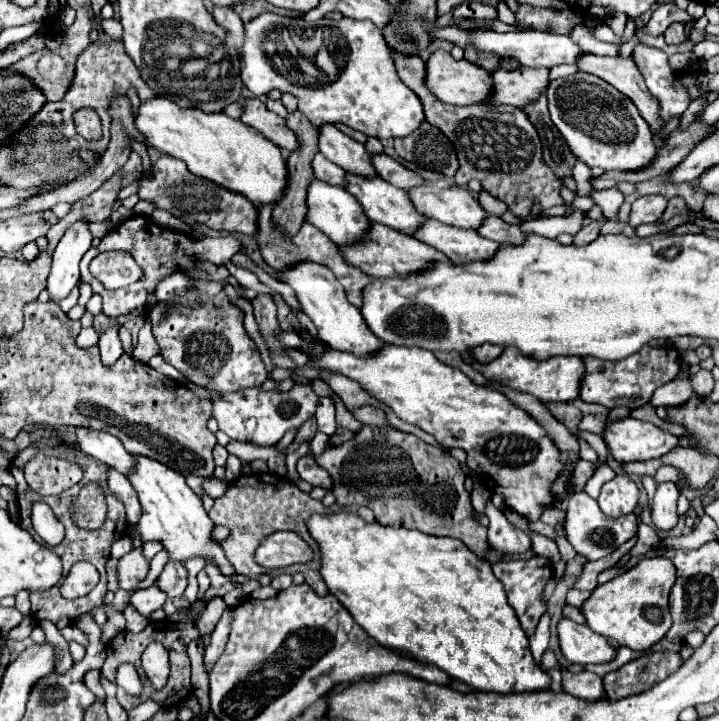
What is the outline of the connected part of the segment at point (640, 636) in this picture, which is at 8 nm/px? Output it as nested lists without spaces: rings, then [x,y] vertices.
[[[644,558],[624,574],[596,586],[590,598],[584,600],[580,610],[590,630],[616,642],[618,646],[642,652],[662,640],[672,626],[672,618],[668,612],[668,594],[674,582],[676,568],[668,558]]]

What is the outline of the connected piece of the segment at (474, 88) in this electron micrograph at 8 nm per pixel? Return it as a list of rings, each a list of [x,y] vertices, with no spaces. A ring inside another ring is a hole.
[[[436,50],[430,54],[426,60],[426,78],[424,78],[428,90],[442,102],[456,104],[456,106],[470,106],[470,104],[480,104],[488,98],[492,90],[492,78],[490,72],[484,72],[484,68],[478,68],[476,64],[468,60],[454,60],[450,52],[446,50]]]

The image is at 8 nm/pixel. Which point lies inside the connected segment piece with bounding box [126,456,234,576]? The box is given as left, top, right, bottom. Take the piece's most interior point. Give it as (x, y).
(172, 513)

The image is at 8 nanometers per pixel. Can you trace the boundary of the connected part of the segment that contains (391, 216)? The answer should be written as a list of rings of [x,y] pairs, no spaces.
[[[346,172],[346,184],[344,188],[362,204],[364,208],[364,214],[372,220],[372,222],[380,222],[380,224],[386,224],[390,228],[396,228],[400,232],[406,232],[406,234],[412,234],[424,220],[422,214],[416,212],[416,208],[412,206],[408,194],[392,184],[388,184],[386,180],[382,180],[380,176],[372,176],[372,178],[366,178],[366,176],[356,176],[356,174],[350,174]]]

